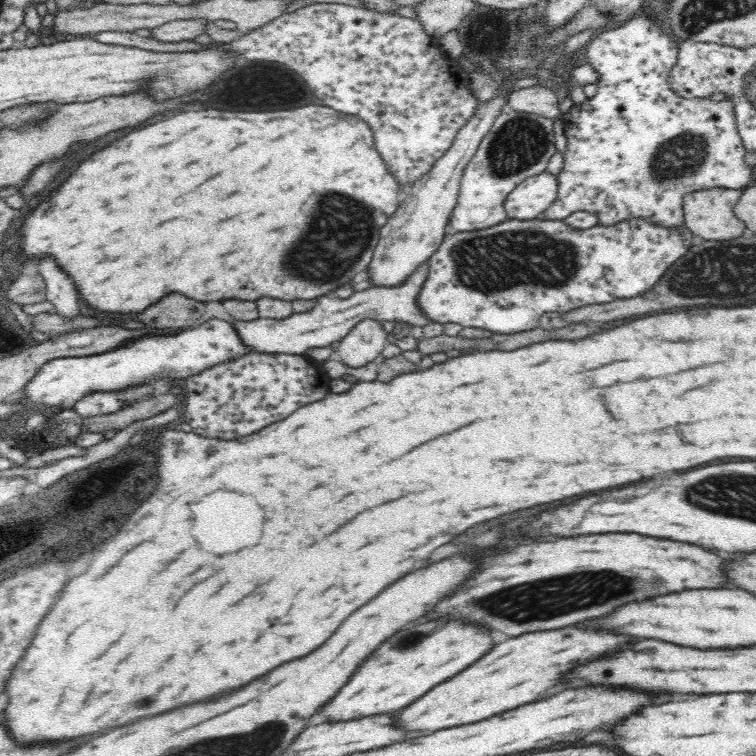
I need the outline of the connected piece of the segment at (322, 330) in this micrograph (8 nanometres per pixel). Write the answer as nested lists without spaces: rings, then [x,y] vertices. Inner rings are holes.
[[[428,261],[421,264],[408,278],[405,284],[399,287],[372,286],[371,288],[355,291],[345,299],[330,299],[320,296],[319,305],[307,313],[294,313],[284,320],[274,318],[258,318],[251,321],[234,319],[232,326],[236,328],[238,339],[248,346],[250,351],[264,354],[292,354],[306,355],[311,349],[335,345],[348,332],[352,332],[362,320],[401,321],[412,326],[425,326],[429,320],[423,316],[416,304],[418,293],[428,276]]]

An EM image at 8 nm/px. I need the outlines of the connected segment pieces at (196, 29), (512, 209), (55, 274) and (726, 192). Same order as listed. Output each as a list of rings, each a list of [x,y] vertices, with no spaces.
[[[204,17],[174,19],[158,28],[152,28],[156,39],[164,42],[193,41],[206,34],[210,21]]]
[[[547,172],[526,178],[506,198],[507,220],[534,220],[552,206],[557,197],[557,177]]]
[[[42,262],[39,274],[45,280],[46,301],[52,304],[54,312],[66,320],[74,320],[80,316],[80,300],[76,290],[72,288],[72,280],[68,280],[54,262]]]
[[[710,188],[692,192],[683,198],[683,224],[692,233],[697,241],[708,240],[734,240],[742,236],[744,232],[744,223],[736,220],[735,212],[732,208],[738,202],[741,190],[732,190],[730,188]]]

